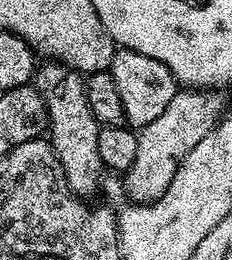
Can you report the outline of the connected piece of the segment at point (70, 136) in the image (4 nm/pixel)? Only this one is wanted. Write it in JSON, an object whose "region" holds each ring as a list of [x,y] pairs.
{"region":[[[45,61],[34,75],[36,91],[48,109],[47,137],[52,151],[62,164],[66,182],[76,195],[82,199],[91,199],[91,194],[99,188],[99,178],[106,174],[102,164],[102,155],[98,152],[98,132],[101,123],[96,121],[88,103],[88,88],[79,70],[71,70],[61,62]]]}

